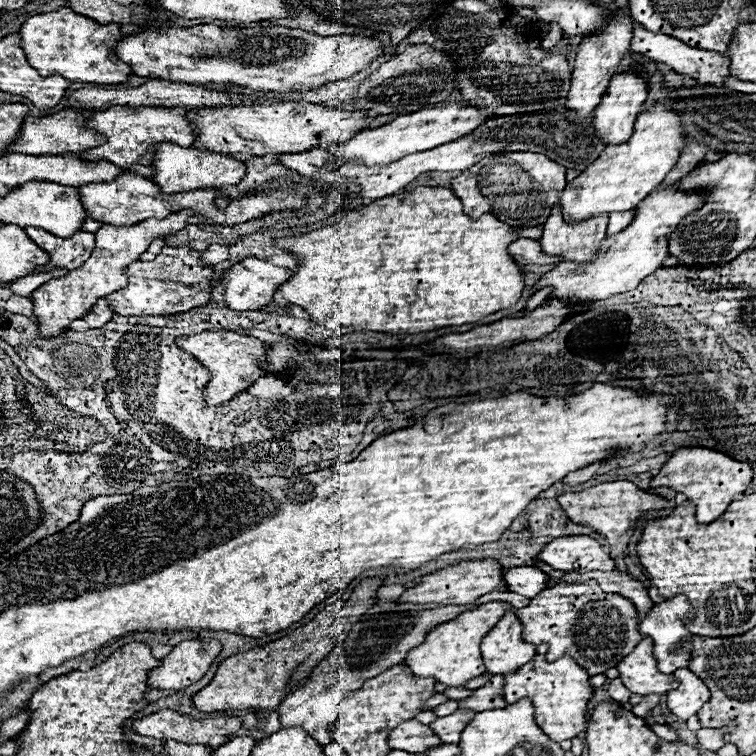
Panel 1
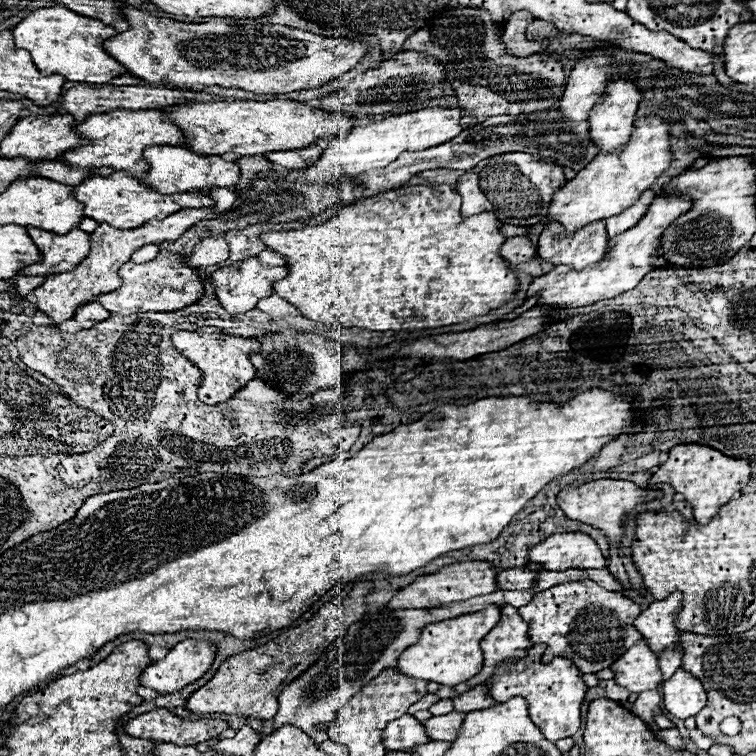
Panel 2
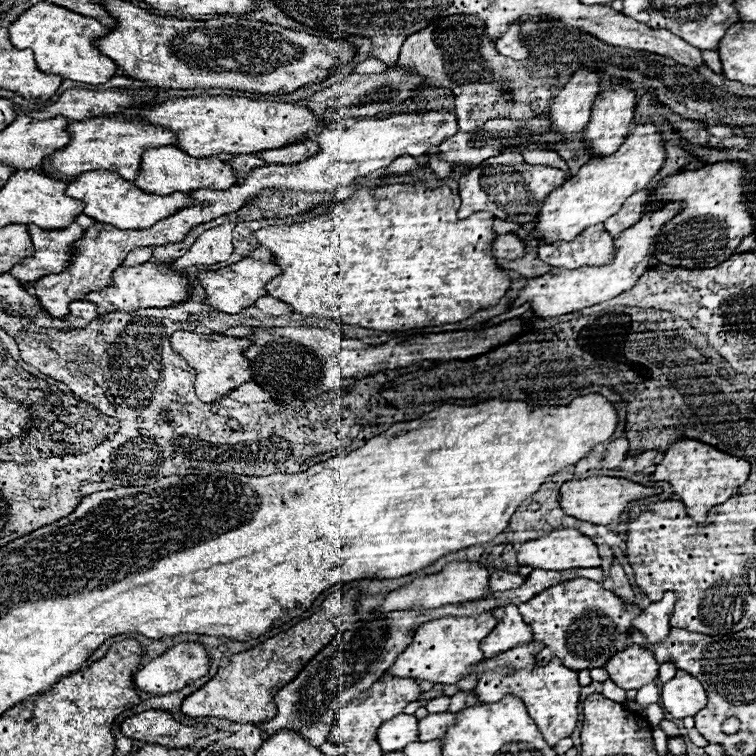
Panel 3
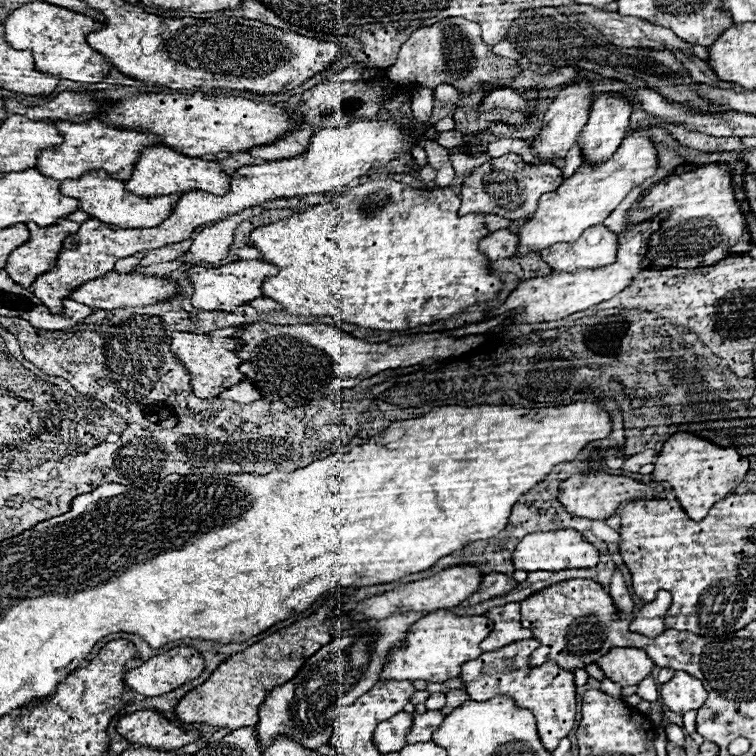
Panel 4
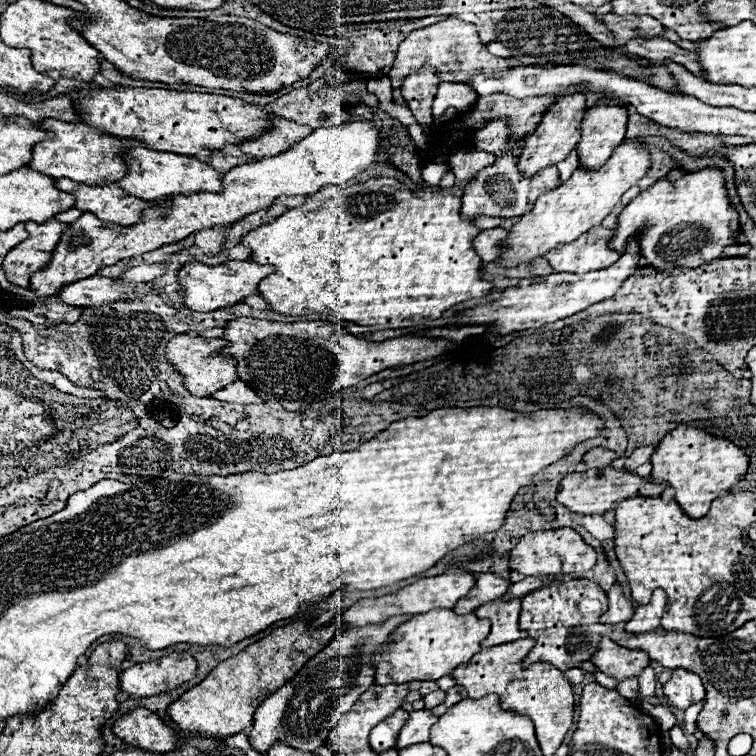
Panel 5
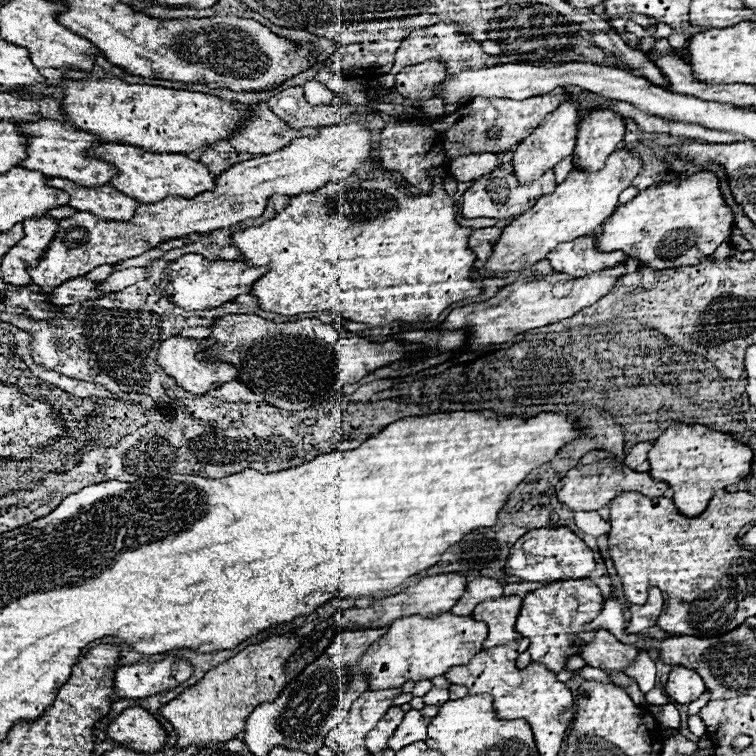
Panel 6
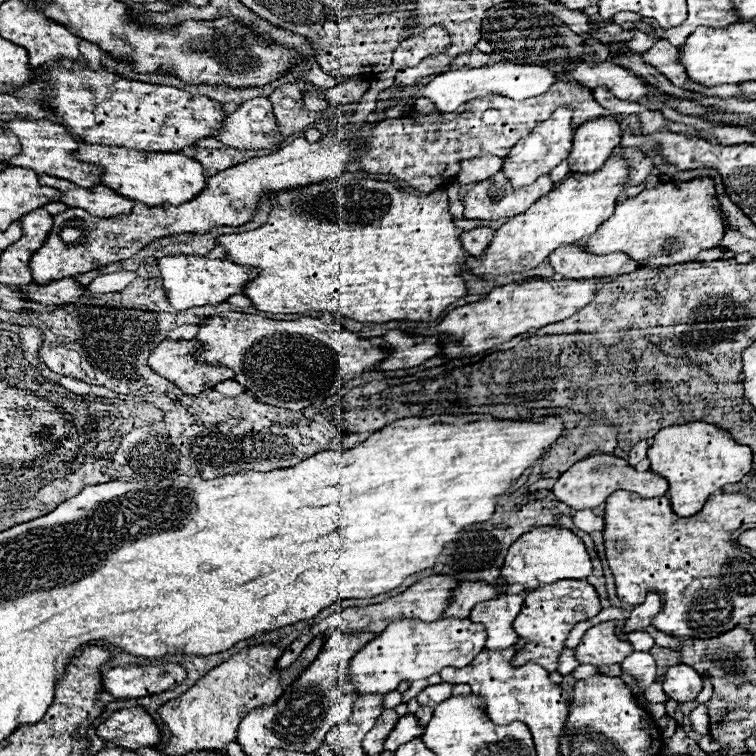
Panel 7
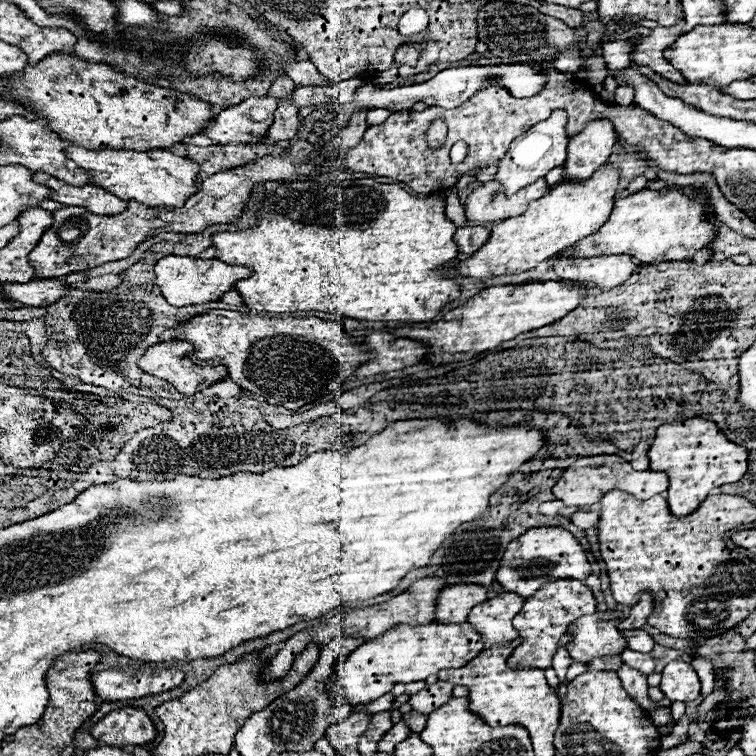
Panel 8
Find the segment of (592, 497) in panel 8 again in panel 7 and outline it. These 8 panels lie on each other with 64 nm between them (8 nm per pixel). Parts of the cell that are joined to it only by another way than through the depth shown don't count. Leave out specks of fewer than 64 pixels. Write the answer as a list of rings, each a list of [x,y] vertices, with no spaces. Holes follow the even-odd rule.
[[[598,454],[598,456],[588,456],[576,464],[572,464],[554,484],[552,494],[568,504],[574,510],[584,510],[584,508],[596,508],[600,504],[604,504],[606,496],[610,496],[614,490],[634,490],[636,494],[640,494],[642,498],[656,498],[662,496],[668,490],[668,484],[662,476],[646,470],[646,472],[638,472],[634,470],[624,458],[618,456],[610,456],[610,454]]]

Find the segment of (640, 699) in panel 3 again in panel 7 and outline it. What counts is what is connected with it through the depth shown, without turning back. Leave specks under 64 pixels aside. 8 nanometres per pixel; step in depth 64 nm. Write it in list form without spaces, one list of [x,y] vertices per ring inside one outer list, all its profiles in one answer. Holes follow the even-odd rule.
[[[632,652],[624,658],[622,670],[632,674],[644,688],[648,688],[656,678],[656,664],[650,652]]]

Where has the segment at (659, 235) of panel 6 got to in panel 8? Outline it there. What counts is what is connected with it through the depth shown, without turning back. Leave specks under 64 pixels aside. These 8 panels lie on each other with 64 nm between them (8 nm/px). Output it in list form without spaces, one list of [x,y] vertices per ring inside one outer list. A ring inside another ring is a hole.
[[[662,188],[662,190],[640,190],[636,194],[630,194],[628,198],[616,200],[614,210],[608,218],[608,222],[594,232],[592,236],[586,236],[574,246],[574,258],[590,258],[590,256],[604,256],[604,254],[628,254],[642,264],[660,264],[660,262],[676,262],[676,260],[688,260],[696,250],[702,250],[710,244],[710,240],[716,236],[716,226],[712,226],[708,220],[702,220],[702,216],[712,214],[712,208],[706,204],[706,196],[702,192],[694,192],[694,188]]]

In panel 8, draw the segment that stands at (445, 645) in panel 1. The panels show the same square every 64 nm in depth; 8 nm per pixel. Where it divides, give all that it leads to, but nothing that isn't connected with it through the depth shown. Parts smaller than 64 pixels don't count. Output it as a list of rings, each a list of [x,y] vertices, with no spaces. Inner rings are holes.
[[[424,624],[422,628],[392,628],[386,636],[378,640],[368,640],[358,646],[352,654],[348,654],[336,670],[336,676],[328,684],[328,694],[332,704],[338,698],[344,698],[348,704],[368,704],[392,690],[394,684],[402,682],[418,682],[426,680],[430,674],[438,674],[440,670],[462,668],[466,666],[478,652],[484,650],[484,640],[470,624]]]

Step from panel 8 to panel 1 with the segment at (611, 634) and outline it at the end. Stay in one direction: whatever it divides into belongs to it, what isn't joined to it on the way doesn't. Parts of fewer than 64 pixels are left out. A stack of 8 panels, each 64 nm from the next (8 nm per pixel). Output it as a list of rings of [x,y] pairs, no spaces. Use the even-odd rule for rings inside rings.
[[[644,638],[618,666],[622,684],[632,694],[660,694],[664,696],[670,688],[674,688],[674,676],[666,676],[658,672],[658,662],[652,654],[652,640]]]

